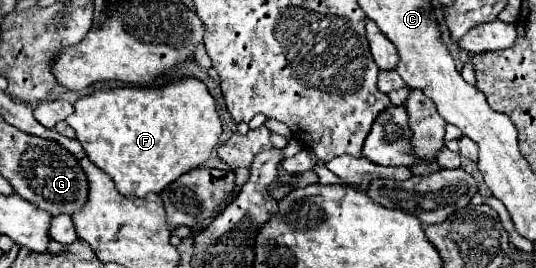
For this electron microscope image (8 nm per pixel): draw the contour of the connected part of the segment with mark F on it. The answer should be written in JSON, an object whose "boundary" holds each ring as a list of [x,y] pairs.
{"boundary":[[[185,78],[169,82],[161,88],[113,88],[83,96],[75,102],[75,112],[67,118],[67,124],[75,130],[77,140],[87,152],[89,160],[109,174],[123,196],[145,198],[149,192],[161,194],[171,182],[199,168],[215,150],[221,136],[221,120],[215,108],[215,100],[201,80]]]}

